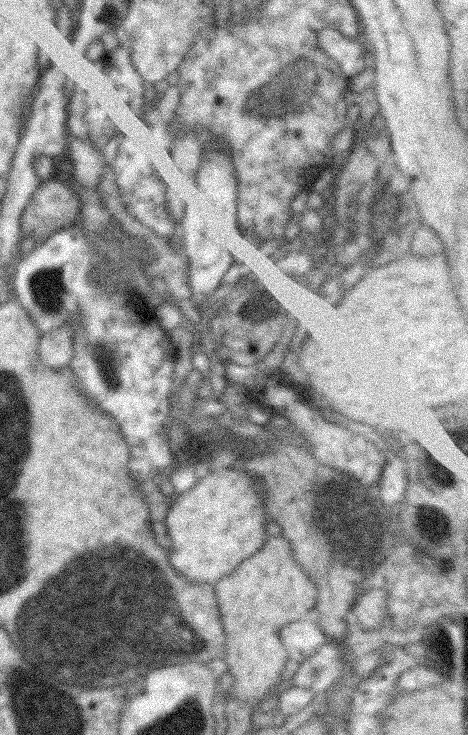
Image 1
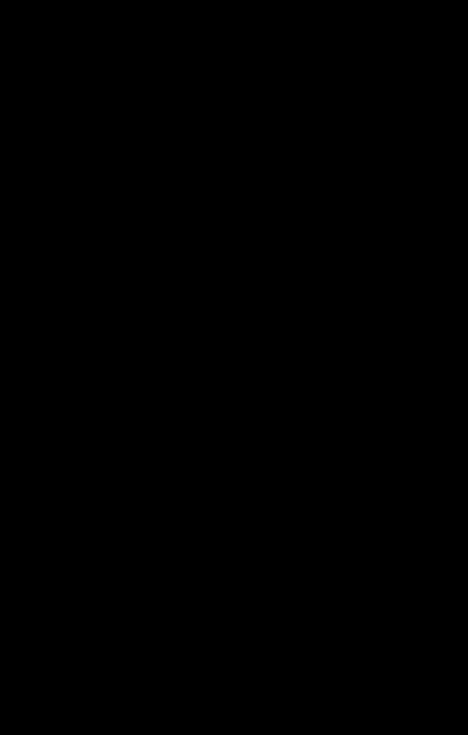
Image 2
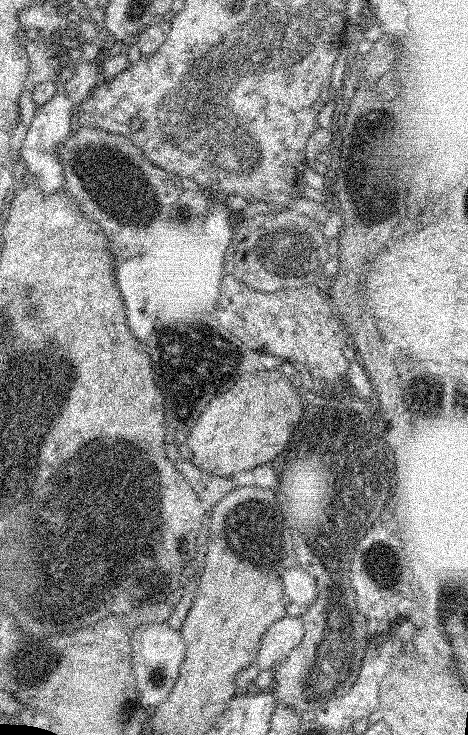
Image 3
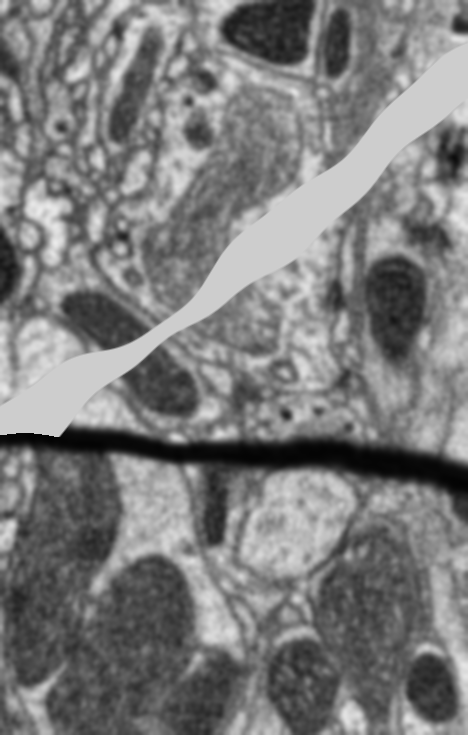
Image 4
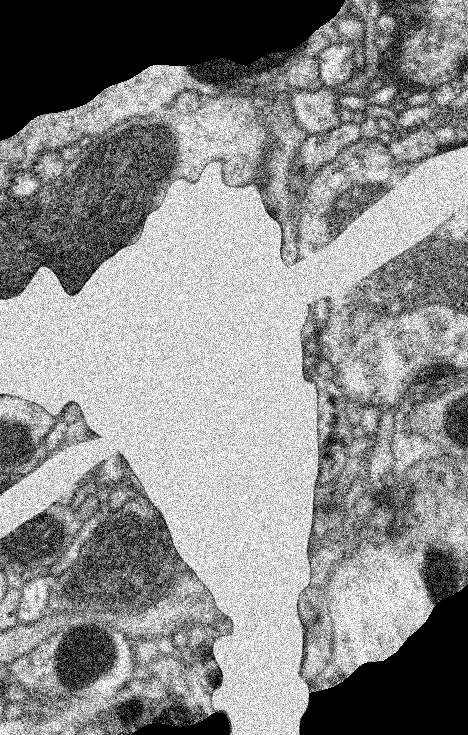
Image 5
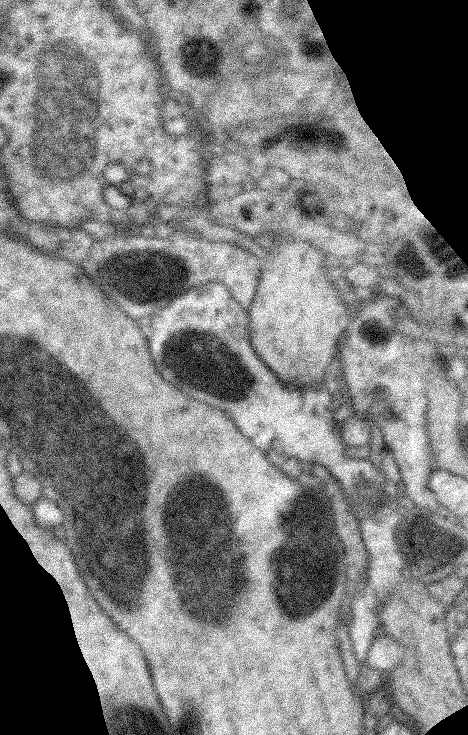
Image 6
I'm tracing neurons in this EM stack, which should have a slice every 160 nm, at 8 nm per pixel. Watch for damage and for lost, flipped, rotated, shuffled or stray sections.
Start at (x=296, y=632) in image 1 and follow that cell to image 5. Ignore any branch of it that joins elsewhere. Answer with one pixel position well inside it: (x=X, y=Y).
(x=33, y=592)

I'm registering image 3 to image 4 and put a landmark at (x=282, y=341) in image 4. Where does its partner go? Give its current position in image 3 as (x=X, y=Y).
(x=269, y=164)

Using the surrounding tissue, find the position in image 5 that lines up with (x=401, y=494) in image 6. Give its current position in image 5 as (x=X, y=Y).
(x=32, y=567)

